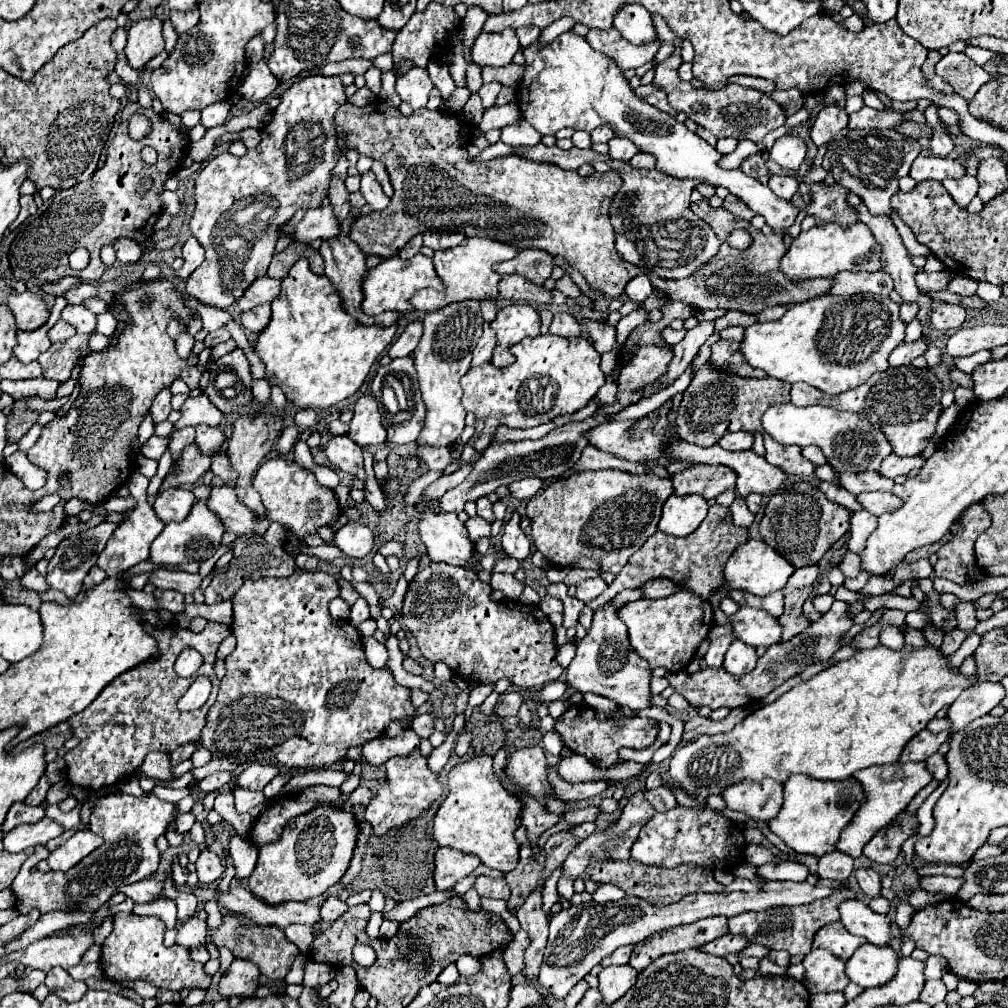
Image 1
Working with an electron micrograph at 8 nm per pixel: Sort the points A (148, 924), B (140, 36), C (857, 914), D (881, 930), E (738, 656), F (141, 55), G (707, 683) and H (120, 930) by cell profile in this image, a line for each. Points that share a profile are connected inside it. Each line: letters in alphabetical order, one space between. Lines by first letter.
A H
B F
C D
E
G

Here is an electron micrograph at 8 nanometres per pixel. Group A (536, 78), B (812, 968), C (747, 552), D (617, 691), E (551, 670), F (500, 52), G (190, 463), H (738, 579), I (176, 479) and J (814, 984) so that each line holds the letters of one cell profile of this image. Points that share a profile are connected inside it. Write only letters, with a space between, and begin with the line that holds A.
A
B J
C H
D
E
F
G I

